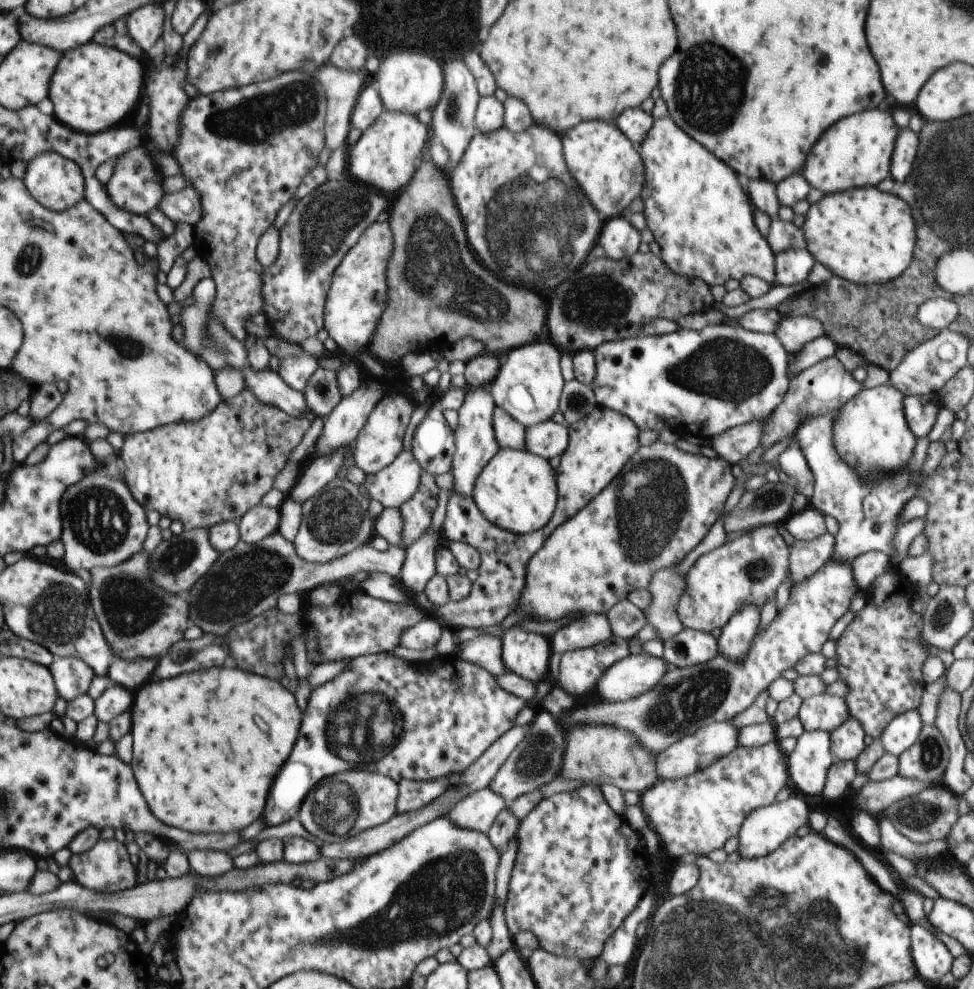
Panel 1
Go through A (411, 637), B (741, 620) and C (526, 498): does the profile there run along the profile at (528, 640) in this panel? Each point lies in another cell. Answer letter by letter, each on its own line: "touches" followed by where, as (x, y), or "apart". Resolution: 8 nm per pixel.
A: apart
B: apart
C: apart

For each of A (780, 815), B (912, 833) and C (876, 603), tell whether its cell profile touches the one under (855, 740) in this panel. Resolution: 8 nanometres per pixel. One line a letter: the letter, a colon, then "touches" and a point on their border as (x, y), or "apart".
A: apart
B: apart
C: touches (859, 722)

